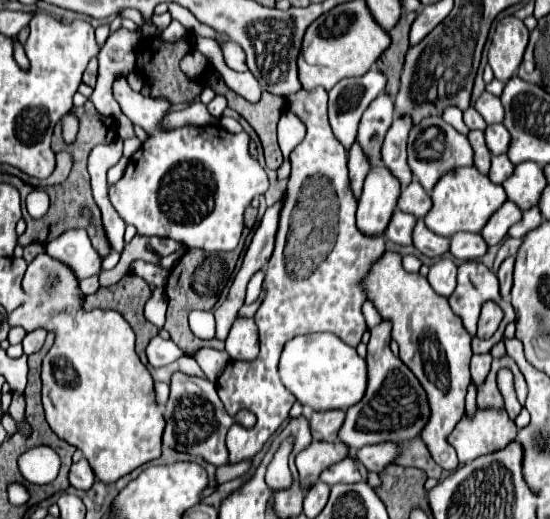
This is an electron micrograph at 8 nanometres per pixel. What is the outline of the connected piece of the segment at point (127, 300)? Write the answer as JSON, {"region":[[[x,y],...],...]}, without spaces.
{"region":[[[129,273],[113,287],[99,287],[99,291],[93,295],[87,295],[83,303],[87,311],[91,309],[119,311],[137,335],[135,351],[145,365],[147,365],[147,359],[145,359],[147,341],[157,335],[157,327],[149,327],[149,321],[143,317],[143,305],[147,297],[149,297],[147,282],[138,275]]]}

